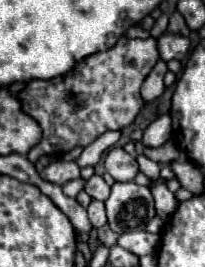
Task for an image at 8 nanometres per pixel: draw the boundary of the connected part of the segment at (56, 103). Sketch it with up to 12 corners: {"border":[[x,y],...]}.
{"border":[[122,36],[16,94],[44,136],[28,160],[132,124],[158,62]]}

